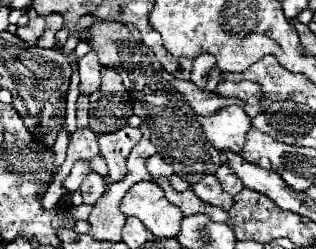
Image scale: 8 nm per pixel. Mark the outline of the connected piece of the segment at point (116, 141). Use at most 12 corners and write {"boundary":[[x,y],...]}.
{"boundary":[[130,125],[98,135],[112,183],[128,173],[126,159],[140,141]]}

